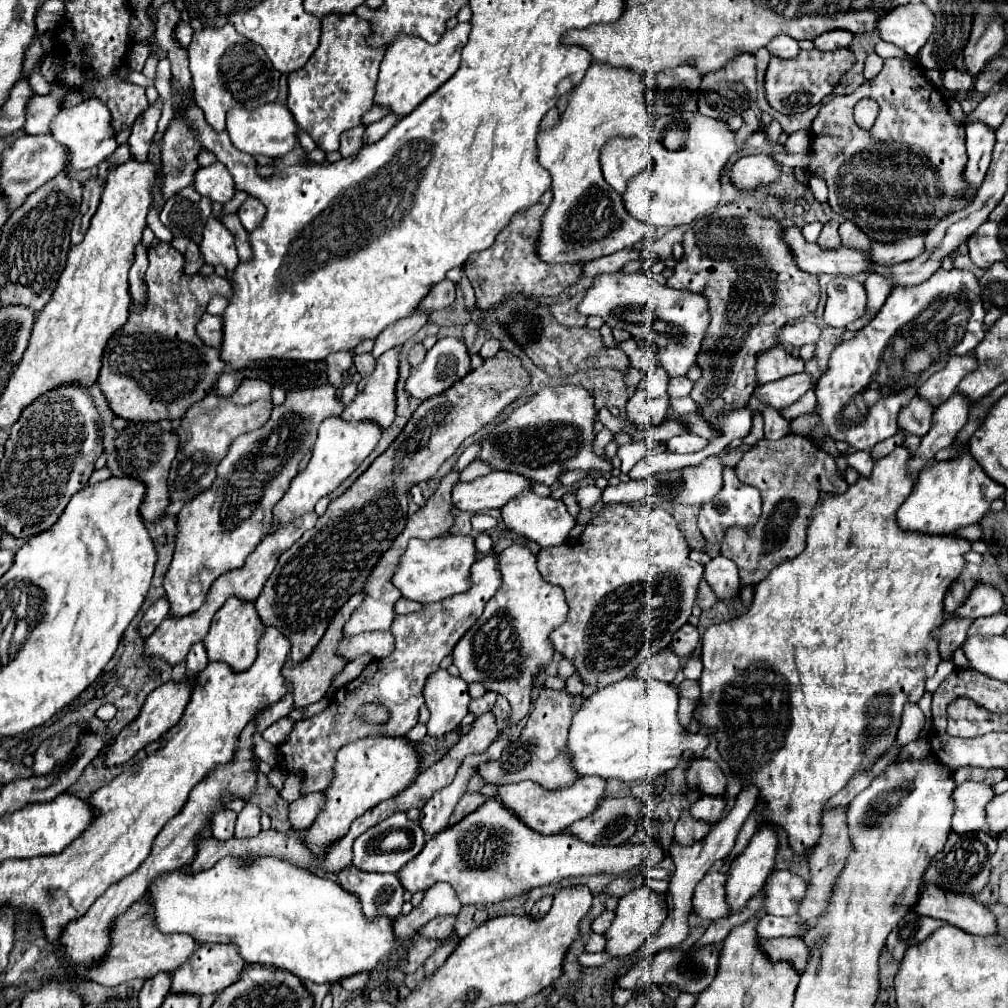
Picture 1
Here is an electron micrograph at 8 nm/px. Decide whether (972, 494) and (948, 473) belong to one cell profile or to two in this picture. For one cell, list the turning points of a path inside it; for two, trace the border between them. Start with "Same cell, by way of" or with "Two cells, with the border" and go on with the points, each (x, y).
Same cell, by way of (971, 495), (952, 486)

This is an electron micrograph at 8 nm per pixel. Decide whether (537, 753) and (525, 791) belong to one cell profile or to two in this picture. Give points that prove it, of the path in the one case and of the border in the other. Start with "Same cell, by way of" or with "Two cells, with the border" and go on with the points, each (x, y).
Two cells, with the border (500, 786), (531, 780), (541, 784), (542, 788), (553, 790), (563, 788), (564, 786), (571, 786), (582, 776)

